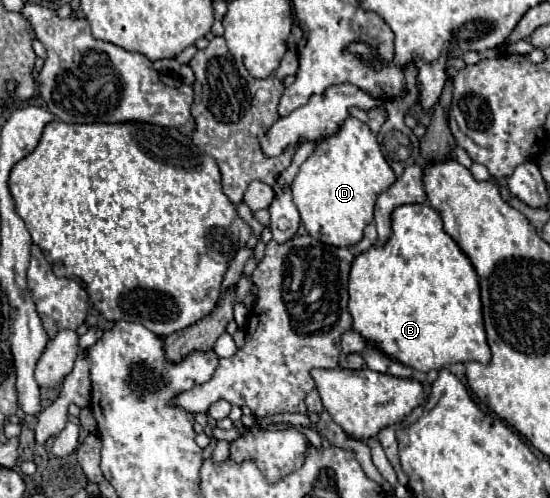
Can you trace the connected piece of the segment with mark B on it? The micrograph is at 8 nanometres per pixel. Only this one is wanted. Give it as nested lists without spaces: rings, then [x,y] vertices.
[[[428,203],[402,205],[392,213],[392,229],[394,233],[384,247],[372,247],[370,251],[356,255],[352,263],[348,311],[354,319],[354,331],[358,331],[366,341],[372,341],[388,357],[420,373],[454,363],[488,363],[492,355],[482,321],[478,275],[468,255],[444,231],[440,213]]]

